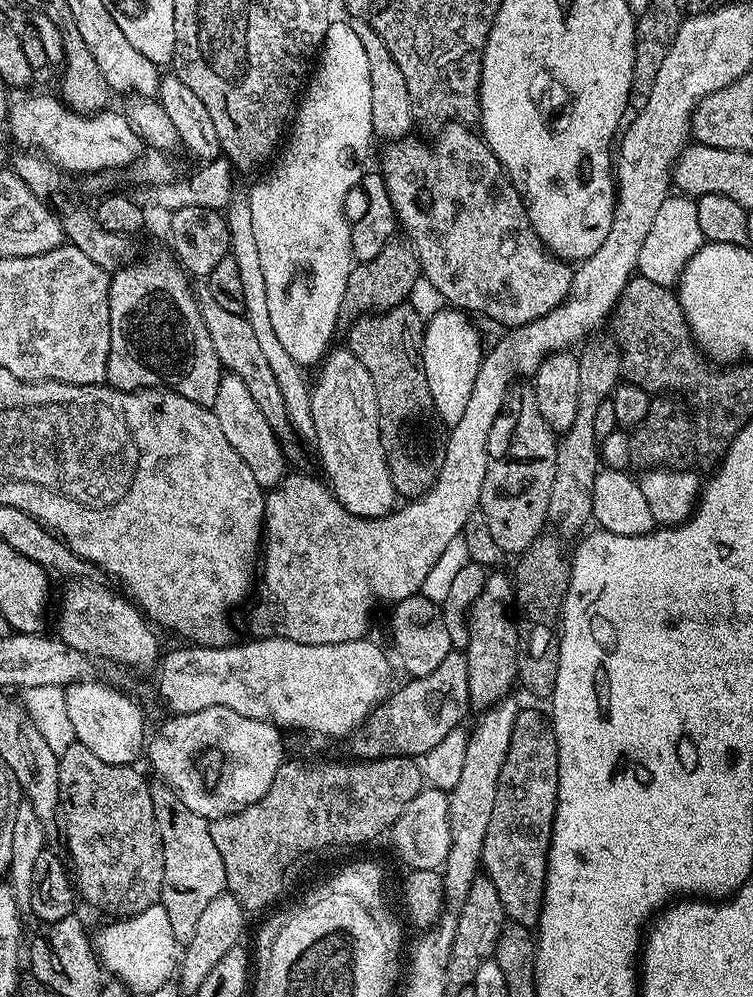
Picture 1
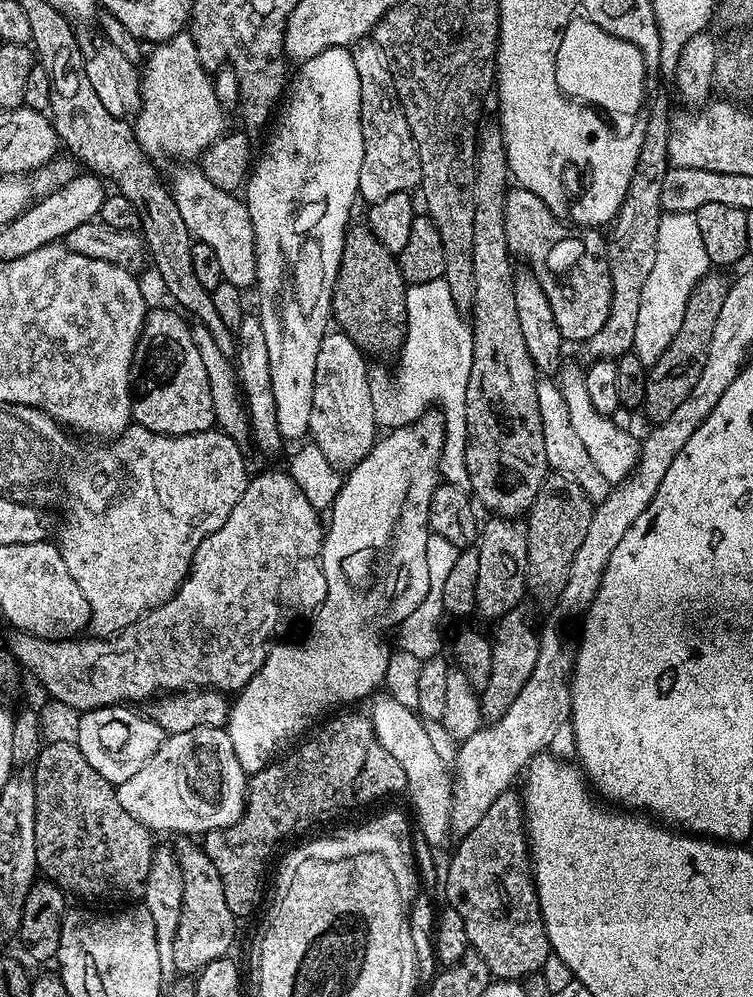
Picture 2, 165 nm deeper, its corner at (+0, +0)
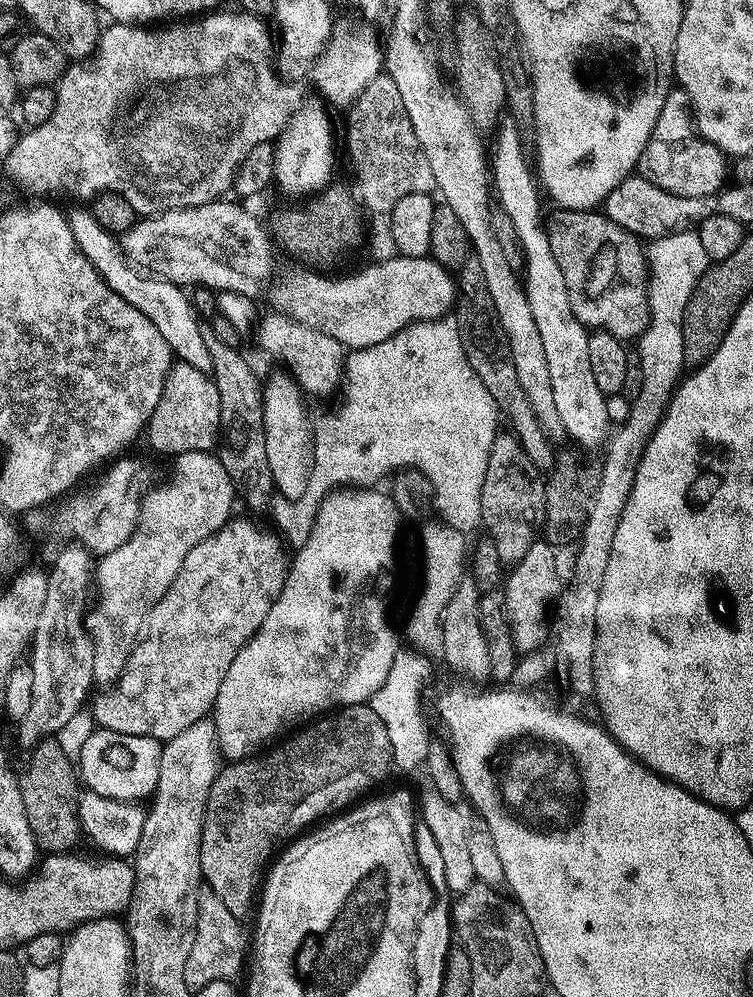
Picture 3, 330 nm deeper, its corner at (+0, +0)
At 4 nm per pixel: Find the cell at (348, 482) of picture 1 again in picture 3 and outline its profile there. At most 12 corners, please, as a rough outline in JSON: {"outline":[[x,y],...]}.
{"outline":[[291,316],[259,321],[260,344],[300,391],[341,387],[346,349]]}

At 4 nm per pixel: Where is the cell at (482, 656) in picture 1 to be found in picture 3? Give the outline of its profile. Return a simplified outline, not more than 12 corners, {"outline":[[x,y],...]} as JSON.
{"outline":[[511,431],[490,446],[482,528],[506,566],[537,543],[545,477]]}

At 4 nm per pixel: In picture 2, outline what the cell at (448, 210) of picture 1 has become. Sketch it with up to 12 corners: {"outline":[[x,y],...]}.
{"outline":[[509,187],[506,242],[541,283],[565,341],[612,305],[600,228]]}

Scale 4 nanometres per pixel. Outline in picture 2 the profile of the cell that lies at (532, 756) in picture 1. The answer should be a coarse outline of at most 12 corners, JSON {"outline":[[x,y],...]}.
{"outline":[[503,792],[442,876],[496,980],[550,960],[524,805]]}

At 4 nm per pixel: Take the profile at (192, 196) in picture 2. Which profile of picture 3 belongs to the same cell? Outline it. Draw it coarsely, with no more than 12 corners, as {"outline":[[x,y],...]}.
{"outline":[[398,254],[349,276],[275,269],[277,313],[345,349],[441,319],[455,279]]}

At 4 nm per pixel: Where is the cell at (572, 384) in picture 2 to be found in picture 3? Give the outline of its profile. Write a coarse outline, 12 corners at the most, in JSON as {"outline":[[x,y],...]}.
{"outline":[[512,126],[490,180],[524,247],[522,283],[542,334],[564,431],[581,449],[610,436],[590,370],[554,262],[542,192]]}

